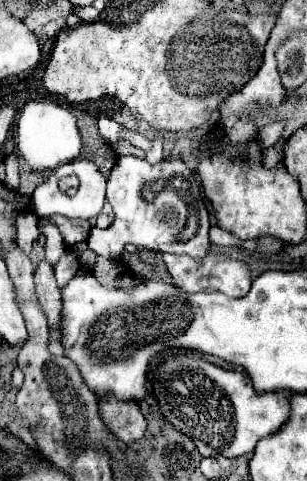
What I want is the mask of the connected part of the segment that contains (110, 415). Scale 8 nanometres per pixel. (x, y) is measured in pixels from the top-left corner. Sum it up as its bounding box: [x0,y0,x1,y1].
[100,397,146,443]

